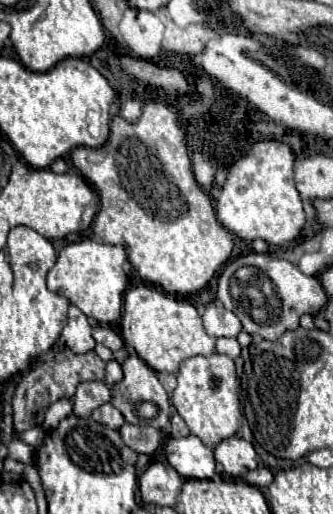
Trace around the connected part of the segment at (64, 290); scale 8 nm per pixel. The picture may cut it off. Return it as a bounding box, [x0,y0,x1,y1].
[47,238,127,324]

